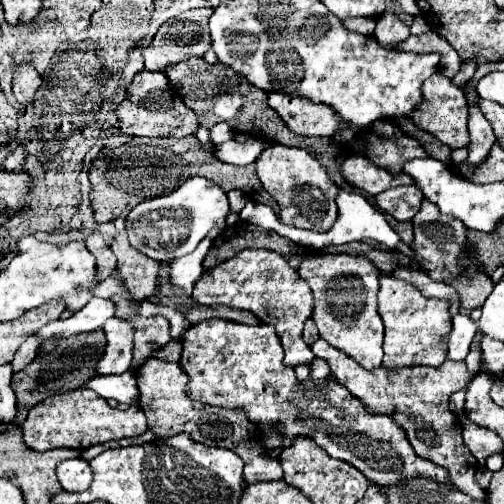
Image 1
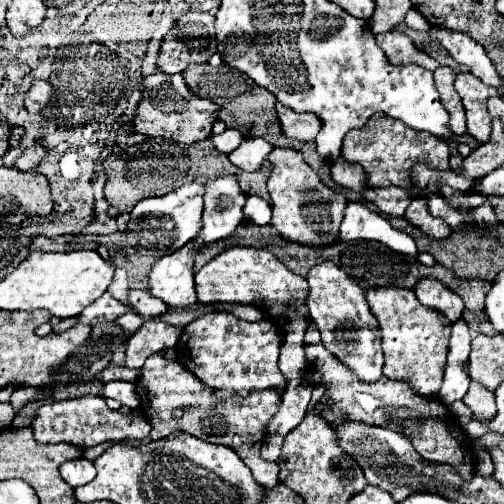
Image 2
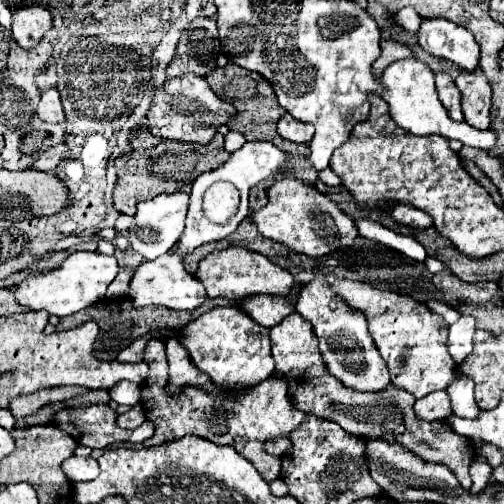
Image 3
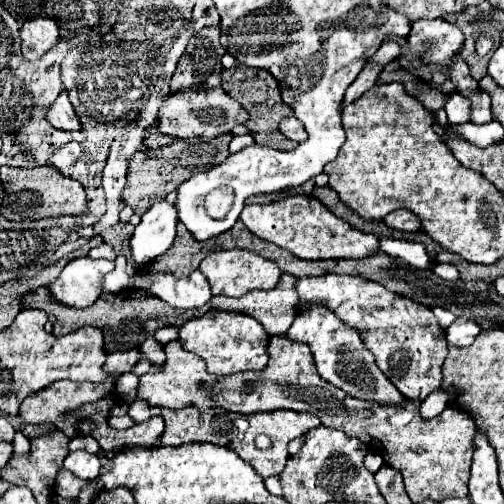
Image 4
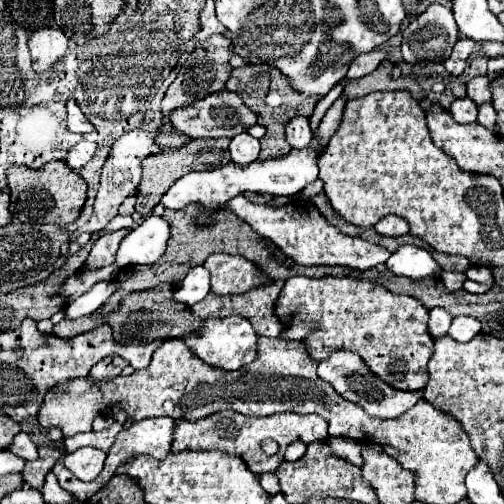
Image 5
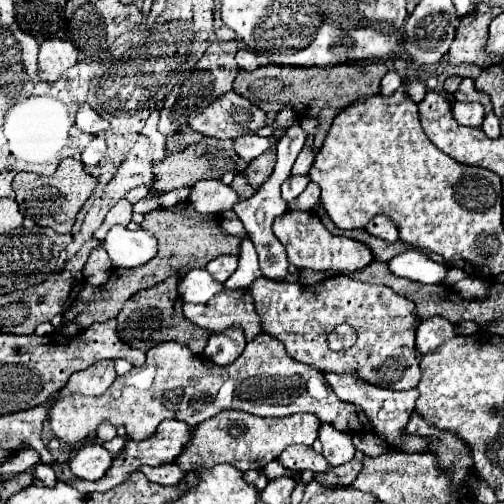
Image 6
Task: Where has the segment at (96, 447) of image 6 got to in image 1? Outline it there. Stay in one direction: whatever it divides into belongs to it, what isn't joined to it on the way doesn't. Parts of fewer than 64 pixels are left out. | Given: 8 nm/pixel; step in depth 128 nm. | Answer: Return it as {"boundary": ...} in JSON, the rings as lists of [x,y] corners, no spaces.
{"boundary":[[[82,458],[62,460],[56,468],[56,474],[66,492],[84,492],[92,482],[90,464]]]}

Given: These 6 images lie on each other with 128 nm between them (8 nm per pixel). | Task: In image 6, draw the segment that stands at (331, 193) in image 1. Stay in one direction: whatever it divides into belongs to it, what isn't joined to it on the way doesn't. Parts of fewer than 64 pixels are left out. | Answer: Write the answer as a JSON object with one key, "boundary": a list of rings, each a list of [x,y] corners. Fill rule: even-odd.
{"boundary":[[[202,180],[194,184],[190,202],[200,214],[216,214],[232,210],[238,200],[236,190],[222,184],[220,180]],[[288,210],[282,216],[274,220],[272,226],[274,236],[284,244],[288,252],[290,264],[296,268],[310,268],[310,270],[340,270],[340,272],[356,272],[366,268],[374,256],[370,248],[358,240],[334,236],[326,230],[326,226],[320,222],[320,218],[314,212],[300,212],[300,210]]]}

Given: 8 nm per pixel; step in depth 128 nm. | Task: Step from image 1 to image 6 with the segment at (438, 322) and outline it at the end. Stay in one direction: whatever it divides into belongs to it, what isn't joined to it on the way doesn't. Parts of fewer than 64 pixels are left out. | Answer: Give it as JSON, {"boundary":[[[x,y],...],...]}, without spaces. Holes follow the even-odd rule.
{"boundary":[[[334,276],[314,286],[258,278],[250,290],[264,332],[284,340],[294,360],[306,362],[324,374],[352,372],[380,388],[412,390],[418,386],[422,354],[416,350],[416,304],[392,288],[358,282],[348,276]],[[338,324],[350,324],[358,334],[356,344],[342,352],[328,348],[328,334]]]}

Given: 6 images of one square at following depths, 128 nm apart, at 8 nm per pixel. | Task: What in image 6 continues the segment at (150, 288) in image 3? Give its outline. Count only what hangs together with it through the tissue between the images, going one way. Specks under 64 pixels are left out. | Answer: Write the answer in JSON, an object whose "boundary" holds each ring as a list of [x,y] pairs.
{"boundary":[[[204,268],[190,270],[178,284],[180,298],[186,302],[196,302],[196,304],[206,302],[208,298],[212,298],[214,294],[218,294],[224,288],[226,284],[216,284],[214,278]]]}

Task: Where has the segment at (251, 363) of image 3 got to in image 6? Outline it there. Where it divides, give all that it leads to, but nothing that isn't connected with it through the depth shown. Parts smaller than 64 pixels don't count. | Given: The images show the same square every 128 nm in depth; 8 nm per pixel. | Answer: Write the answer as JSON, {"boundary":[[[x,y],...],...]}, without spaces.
{"boundary":[[[234,326],[234,328],[226,328],[224,332],[212,334],[206,348],[204,348],[204,354],[214,364],[228,366],[244,352],[244,346],[246,346],[244,330]]]}

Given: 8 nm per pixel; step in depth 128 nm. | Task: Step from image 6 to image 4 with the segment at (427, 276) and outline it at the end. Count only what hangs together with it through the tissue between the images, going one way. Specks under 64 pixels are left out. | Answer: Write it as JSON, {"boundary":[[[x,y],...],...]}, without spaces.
{"boundary":[[[378,238],[378,242],[380,242],[380,250],[388,252],[394,258],[402,258],[406,264],[410,264],[418,270],[426,270],[432,264],[424,246],[418,242],[394,240],[394,238]]]}

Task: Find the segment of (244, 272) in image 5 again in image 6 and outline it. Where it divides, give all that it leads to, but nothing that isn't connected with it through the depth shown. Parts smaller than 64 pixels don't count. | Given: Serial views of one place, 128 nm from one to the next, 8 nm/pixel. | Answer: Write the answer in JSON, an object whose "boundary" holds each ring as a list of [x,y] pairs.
{"boundary":[[[218,256],[216,260],[210,260],[208,262],[206,270],[214,276],[216,282],[222,282],[224,284],[234,274],[236,266],[238,266],[238,258],[236,256]]]}

